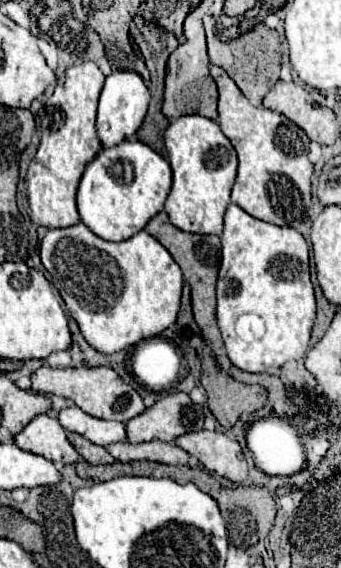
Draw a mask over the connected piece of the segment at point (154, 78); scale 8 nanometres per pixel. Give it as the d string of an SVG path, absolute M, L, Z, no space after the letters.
M140 16L134 17L130 23L130 35L142 51L153 88L164 89L168 57L178 47L178 40L172 33Z

